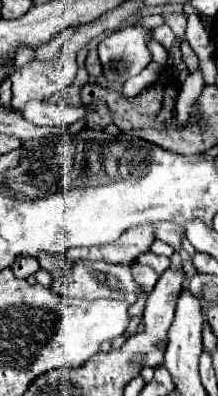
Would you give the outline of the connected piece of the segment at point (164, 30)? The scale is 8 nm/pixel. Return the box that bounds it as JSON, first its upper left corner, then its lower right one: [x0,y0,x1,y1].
[152,25,174,51]

